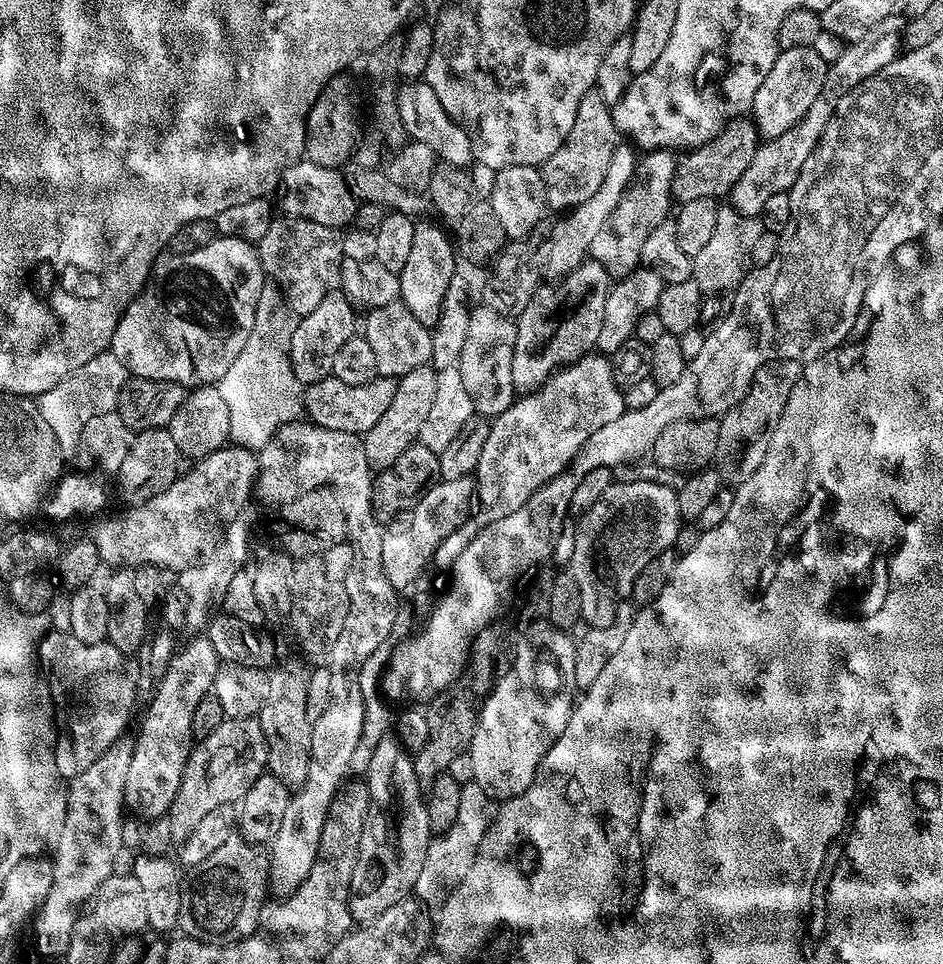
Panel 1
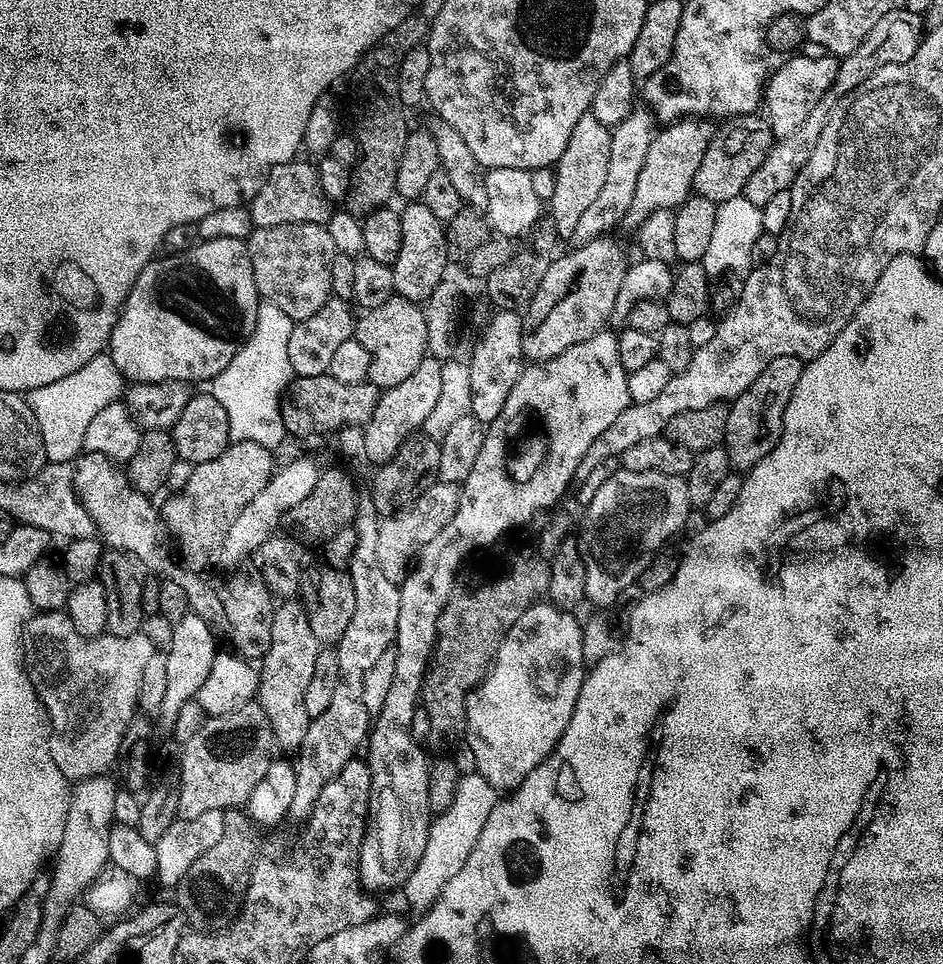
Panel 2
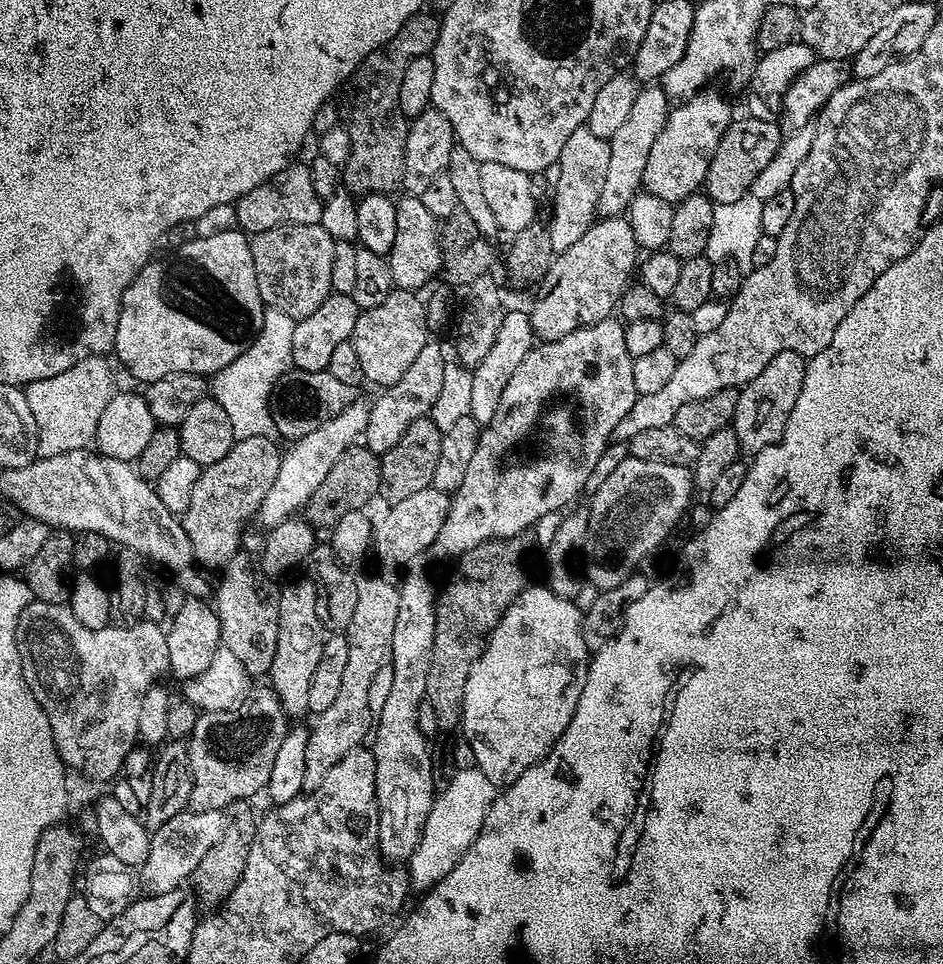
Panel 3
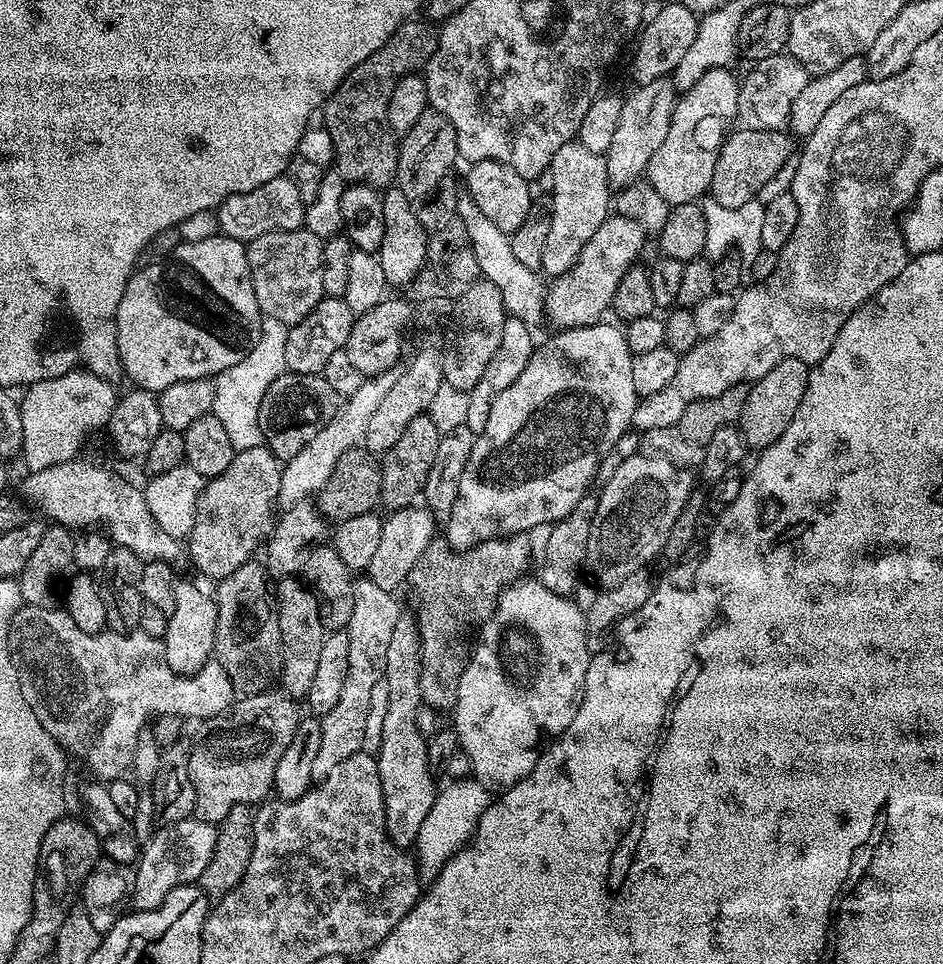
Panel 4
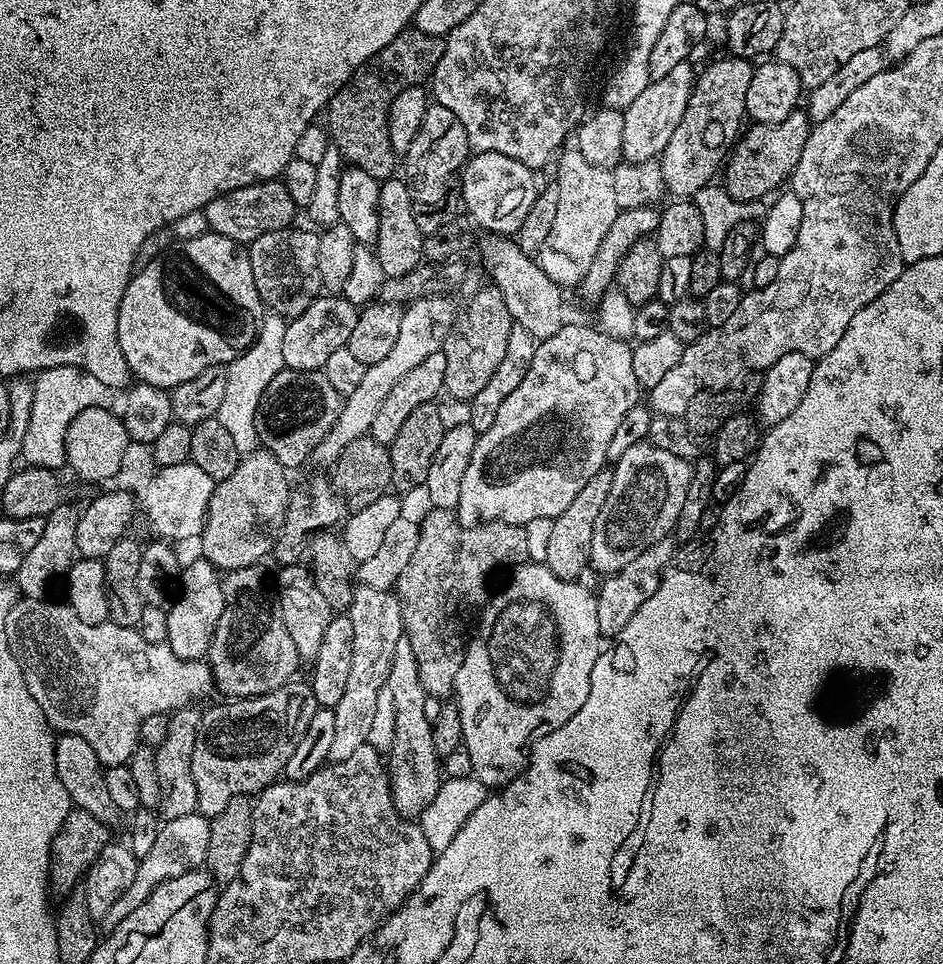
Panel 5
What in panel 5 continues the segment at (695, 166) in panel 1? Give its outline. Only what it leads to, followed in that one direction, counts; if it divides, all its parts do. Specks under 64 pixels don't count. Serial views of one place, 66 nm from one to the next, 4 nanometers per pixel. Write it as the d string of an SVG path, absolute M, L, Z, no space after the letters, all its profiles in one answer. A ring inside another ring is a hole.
M795 110L785 121L777 124L753 123L751 127L748 133L745 131L735 141L723 165L722 186L735 200L760 202L763 196L771 197L781 187L779 184L783 180L785 183L798 166L798 158L802 158L802 148L806 146L810 121L807 111Z

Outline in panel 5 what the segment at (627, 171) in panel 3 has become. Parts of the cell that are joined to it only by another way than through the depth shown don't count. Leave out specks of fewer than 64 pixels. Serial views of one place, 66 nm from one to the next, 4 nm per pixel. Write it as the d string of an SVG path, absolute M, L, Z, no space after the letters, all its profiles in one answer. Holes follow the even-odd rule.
M685 62L678 66L673 66L663 78L658 78L648 84L646 90L642 90L642 94L638 94L638 98L634 98L634 102L630 102L630 106L623 109L624 121L622 122L620 151L627 163L641 164L646 160L659 157L666 146L666 142L670 142L674 130L678 130L678 122L682 122L682 114L686 114L686 106L692 97L692 85L695 84L697 78L697 73L695 71L692 72L690 65L691 63Z

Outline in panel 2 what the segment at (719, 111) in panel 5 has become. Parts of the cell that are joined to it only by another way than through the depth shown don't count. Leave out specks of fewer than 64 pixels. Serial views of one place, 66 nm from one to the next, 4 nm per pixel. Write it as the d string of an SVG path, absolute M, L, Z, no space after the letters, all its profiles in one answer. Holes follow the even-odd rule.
M704 118L674 120L653 135L650 150L646 150L646 163L638 173L634 202L630 202L627 223L643 225L658 210L675 210L693 195L692 179L698 172L698 162L702 162L702 154L706 154L706 146L714 131L713 125L708 124L711 123Z

